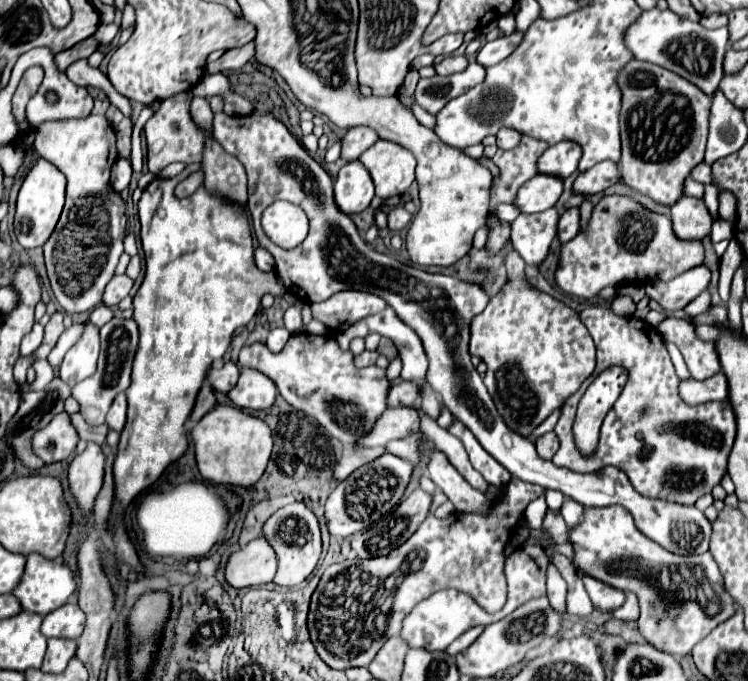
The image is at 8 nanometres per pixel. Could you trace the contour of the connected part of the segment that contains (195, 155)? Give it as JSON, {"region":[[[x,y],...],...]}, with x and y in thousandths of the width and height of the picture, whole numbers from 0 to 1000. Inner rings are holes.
{"region":[[[250,134],[250,137],[239,137],[234,142],[218,145],[215,157],[205,169],[205,175],[199,175],[194,181],[194,201],[197,201],[197,216],[199,216],[197,242],[205,257],[210,257],[218,245],[223,245],[226,239],[234,239],[234,236],[269,239],[271,216],[274,216],[274,195],[258,181],[255,169],[253,169],[255,142],[258,142],[258,137]]]}

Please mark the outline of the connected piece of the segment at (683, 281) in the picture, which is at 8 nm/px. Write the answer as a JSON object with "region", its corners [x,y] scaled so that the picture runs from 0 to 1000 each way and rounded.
{"region":[[[943,389],[926,392],[900,413],[870,413],[862,419],[862,430],[868,439],[876,439],[889,457],[913,454],[924,445],[937,427],[948,421],[951,398]]]}

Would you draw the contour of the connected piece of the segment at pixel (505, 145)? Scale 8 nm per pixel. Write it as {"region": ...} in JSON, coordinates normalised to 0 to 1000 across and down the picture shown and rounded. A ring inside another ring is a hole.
{"region":[[[670,186],[664,192],[664,216],[670,219],[686,219],[689,213],[694,213],[694,204],[697,204],[697,195],[691,195],[683,186]]]}

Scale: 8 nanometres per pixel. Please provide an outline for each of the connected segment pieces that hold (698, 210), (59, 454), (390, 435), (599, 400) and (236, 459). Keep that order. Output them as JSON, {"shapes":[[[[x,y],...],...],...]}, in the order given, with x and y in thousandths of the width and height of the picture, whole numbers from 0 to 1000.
{"shapes":[[[[913,289],[897,304],[897,327],[908,351],[937,354],[951,342],[953,319],[937,292]]],[[[90,606],[74,612],[60,630],[44,639],[44,659],[57,680],[74,680],[90,674],[103,656],[106,639]]],[[[517,598],[496,627],[496,636],[491,636],[485,648],[477,648],[477,653],[515,656],[517,648],[536,645],[557,633],[560,633],[560,609],[552,598]]],[[[814,539],[801,548],[782,574],[779,586],[774,589],[765,630],[775,662],[781,662],[781,658],[797,658],[806,612],[825,589],[836,559],[838,548],[830,539]]],[[[287,598],[279,604],[258,630],[255,630],[258,653],[261,653],[261,674],[266,695],[271,703],[282,709],[301,709],[301,712],[322,712],[333,715],[341,712],[362,671],[365,642],[362,630],[346,612],[330,609],[317,598]]]]}

